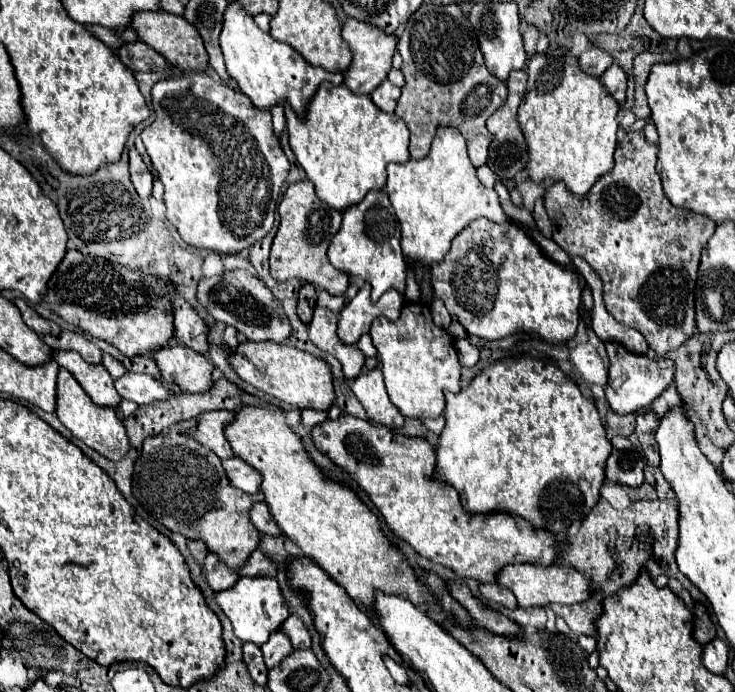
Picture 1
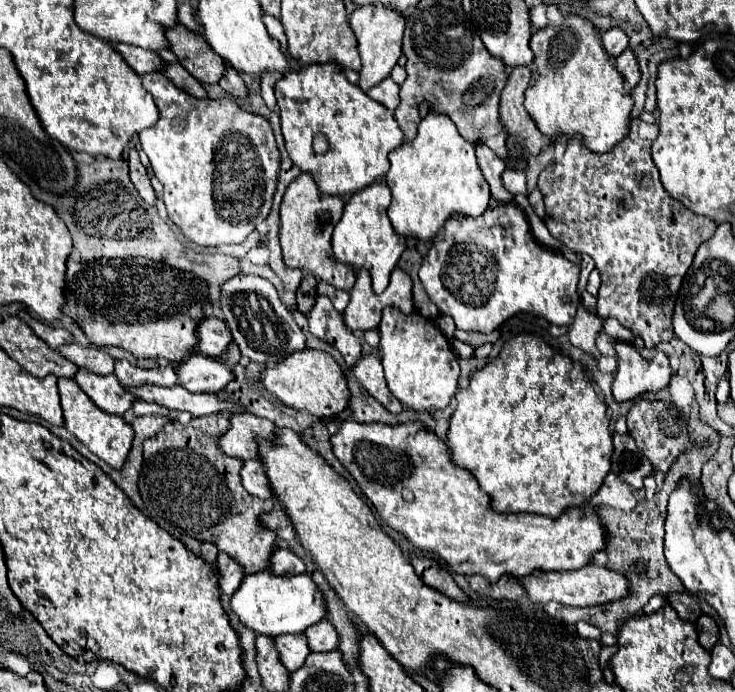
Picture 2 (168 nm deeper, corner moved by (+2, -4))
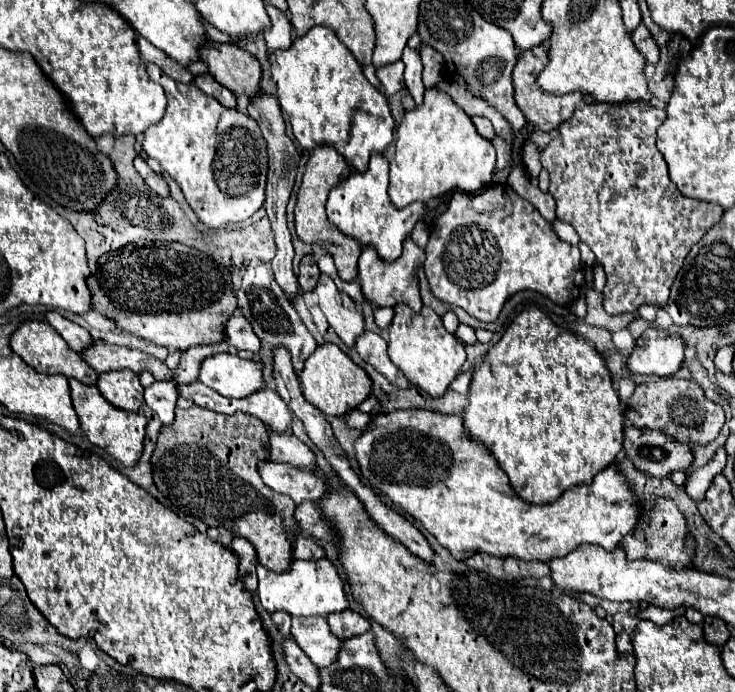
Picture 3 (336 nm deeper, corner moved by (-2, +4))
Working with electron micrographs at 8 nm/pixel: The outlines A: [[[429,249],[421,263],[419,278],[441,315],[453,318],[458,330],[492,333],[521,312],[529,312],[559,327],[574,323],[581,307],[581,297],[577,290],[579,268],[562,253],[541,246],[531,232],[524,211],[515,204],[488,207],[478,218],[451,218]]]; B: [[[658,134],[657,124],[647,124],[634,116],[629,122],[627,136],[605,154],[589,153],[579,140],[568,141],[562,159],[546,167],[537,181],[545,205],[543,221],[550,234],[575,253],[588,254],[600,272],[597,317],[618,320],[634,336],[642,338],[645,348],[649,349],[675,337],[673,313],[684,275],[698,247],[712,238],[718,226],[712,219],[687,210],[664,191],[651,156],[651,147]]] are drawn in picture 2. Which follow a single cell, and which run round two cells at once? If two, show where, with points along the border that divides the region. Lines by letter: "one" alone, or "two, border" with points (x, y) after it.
A: one
B: one

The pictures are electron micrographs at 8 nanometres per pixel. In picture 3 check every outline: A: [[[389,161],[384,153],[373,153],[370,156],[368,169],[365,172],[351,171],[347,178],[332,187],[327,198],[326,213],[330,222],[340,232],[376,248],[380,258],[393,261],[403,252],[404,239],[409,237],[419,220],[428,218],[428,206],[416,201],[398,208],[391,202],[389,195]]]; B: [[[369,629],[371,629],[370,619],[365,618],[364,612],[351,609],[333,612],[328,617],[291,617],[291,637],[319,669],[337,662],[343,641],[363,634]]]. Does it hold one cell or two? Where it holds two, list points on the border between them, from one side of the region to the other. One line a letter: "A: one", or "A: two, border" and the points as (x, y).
A: one
B: two, border (327, 617), (326, 620), (329, 628), (342, 641)

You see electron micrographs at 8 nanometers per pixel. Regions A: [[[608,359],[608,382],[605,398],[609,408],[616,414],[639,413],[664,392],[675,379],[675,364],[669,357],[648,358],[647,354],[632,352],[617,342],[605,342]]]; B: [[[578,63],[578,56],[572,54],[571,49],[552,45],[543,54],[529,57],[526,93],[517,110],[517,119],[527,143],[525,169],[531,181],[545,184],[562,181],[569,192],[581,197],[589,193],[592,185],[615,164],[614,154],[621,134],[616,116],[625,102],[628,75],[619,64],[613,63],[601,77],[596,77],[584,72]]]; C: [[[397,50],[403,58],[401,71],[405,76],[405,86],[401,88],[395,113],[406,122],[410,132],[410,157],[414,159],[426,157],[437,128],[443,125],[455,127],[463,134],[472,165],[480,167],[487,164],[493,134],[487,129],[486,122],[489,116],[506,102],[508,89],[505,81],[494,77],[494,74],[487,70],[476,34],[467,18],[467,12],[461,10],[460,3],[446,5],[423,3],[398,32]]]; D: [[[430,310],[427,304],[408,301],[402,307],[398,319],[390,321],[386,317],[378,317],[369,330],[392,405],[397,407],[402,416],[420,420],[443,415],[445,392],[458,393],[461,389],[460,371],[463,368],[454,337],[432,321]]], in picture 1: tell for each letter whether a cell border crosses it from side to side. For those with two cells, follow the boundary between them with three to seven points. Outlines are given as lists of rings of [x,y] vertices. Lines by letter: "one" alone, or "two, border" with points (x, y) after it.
A: one
B: two, border (601, 77), (600, 80), (604, 87), (620, 105)
C: one
D: one

